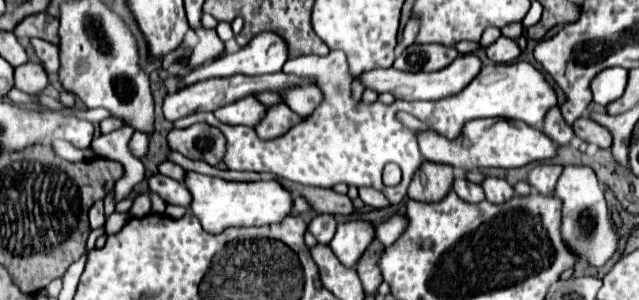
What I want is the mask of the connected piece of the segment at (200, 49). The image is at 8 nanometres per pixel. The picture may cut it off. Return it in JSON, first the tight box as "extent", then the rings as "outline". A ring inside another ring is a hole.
{"extent":[176,27,226,77],"outline":[[[200,27],[196,35],[198,35],[198,45],[194,47],[192,57],[190,57],[189,61],[178,69],[176,76],[184,77],[196,65],[206,63],[206,61],[212,61],[214,57],[220,57],[226,51],[224,43],[216,35],[216,29],[204,29],[204,27]]]}

